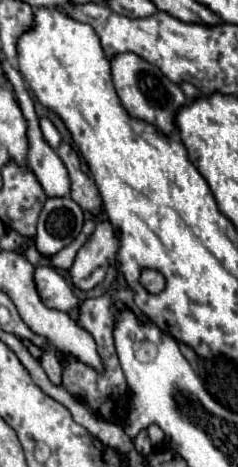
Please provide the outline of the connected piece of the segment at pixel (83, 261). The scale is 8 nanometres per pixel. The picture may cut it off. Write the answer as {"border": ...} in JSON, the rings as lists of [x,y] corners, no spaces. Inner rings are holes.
{"border":[[[109,222],[97,224],[91,240],[83,244],[77,252],[73,266],[69,268],[69,276],[75,288],[91,290],[95,288],[107,274],[109,262],[115,258],[119,240],[115,236],[115,228]]]}

